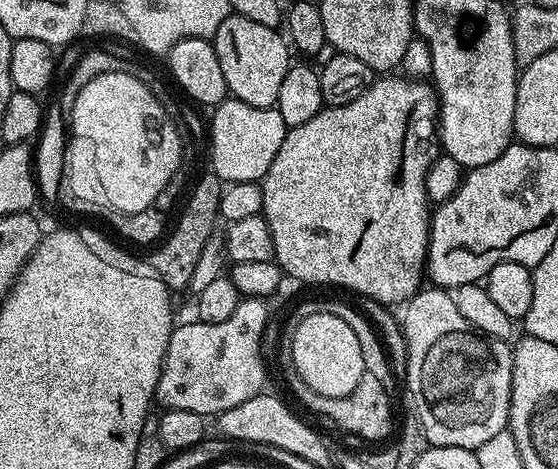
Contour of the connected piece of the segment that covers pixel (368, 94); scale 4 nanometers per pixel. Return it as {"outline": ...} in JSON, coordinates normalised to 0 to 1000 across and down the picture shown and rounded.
{"outline":[[[726,160],[679,162],[656,188],[652,203],[638,203],[631,220],[584,224],[566,245],[559,245],[552,262],[538,262],[538,271],[514,275],[509,305],[502,305],[502,322],[495,322],[495,339],[487,339],[487,356],[480,356],[475,377],[466,388],[473,416],[468,461],[477,465],[487,493],[491,554],[505,571],[507,584],[514,593],[529,591],[534,599],[550,599],[556,608],[608,608],[609,614],[629,616],[649,633],[665,633],[685,650],[733,642],[760,608],[774,461],[774,431],[763,418],[763,375],[787,330],[783,196],[776,179],[762,171],[740,171]]]}

